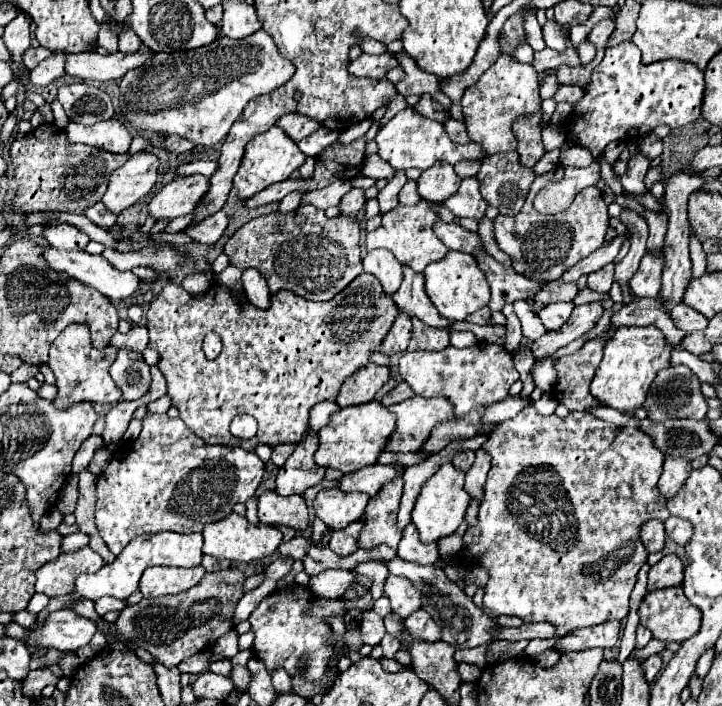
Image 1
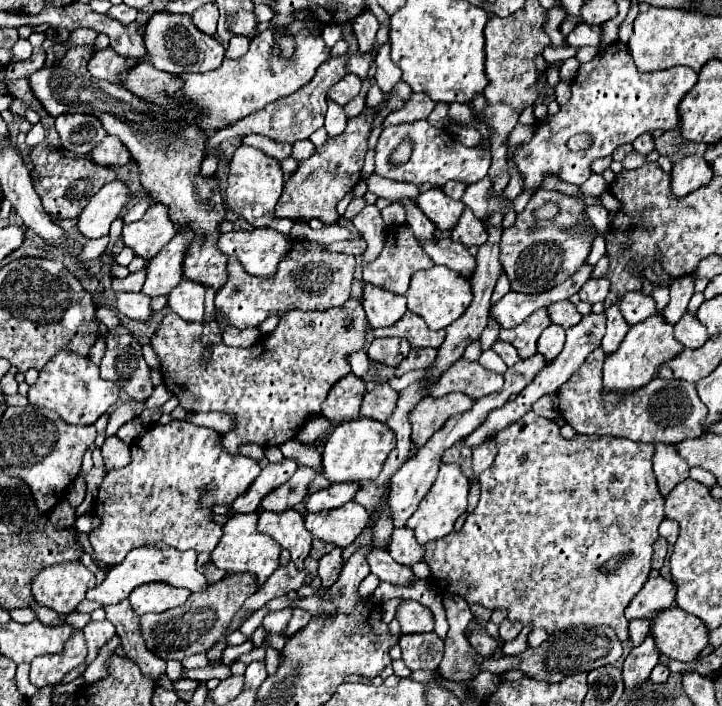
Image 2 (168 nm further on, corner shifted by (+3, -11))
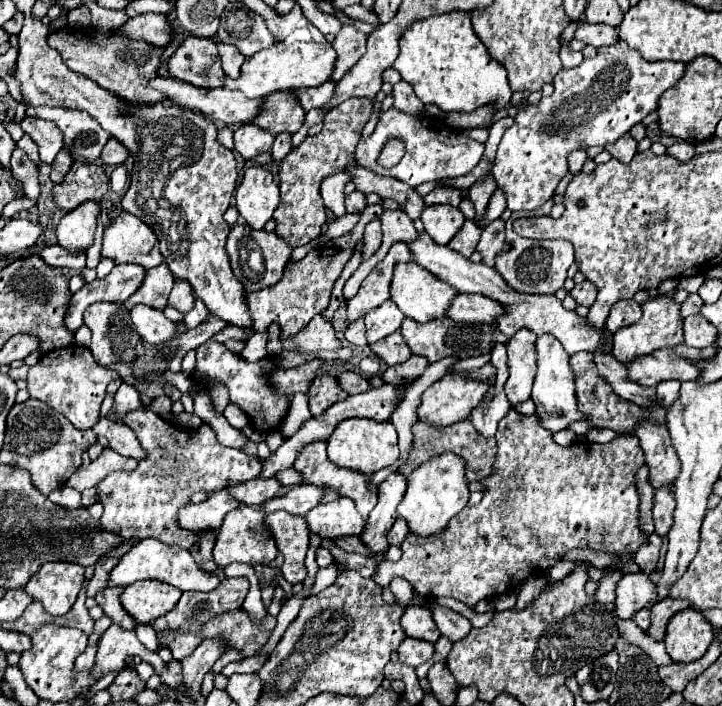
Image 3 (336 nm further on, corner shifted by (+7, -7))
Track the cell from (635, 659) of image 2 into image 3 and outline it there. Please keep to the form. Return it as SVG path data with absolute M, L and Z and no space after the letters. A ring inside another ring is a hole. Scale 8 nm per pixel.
M663 599L659 601L653 609L651 609L651 627L647 631L647 635L651 635L653 639L663 639L665 637L665 627L669 623L669 619L679 613L679 611L685 611L689 609L691 603L687 599Z

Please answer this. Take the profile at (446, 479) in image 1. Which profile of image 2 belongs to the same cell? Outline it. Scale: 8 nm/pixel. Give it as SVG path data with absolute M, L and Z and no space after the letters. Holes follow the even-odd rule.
M443 463L439 467L439 475L433 483L433 487L429 489L429 493L423 497L423 501L419 503L417 513L413 513L407 519L407 527L415 531L415 539L419 545L425 545L427 541L435 541L435 539L443 539L445 535L449 535L453 531L453 523L457 521L457 517L467 509L467 493L469 493L469 479L459 471L459 467L455 465L447 465Z

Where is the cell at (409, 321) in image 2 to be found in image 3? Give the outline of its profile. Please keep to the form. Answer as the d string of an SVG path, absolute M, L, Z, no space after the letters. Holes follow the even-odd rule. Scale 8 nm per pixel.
M447 317L433 319L431 323L415 323L415 319L403 319L403 325L401 325L401 333L411 353L425 357L429 363L435 363L443 357L453 357L453 355L457 359L485 355L495 345L493 331L495 331L495 323L455 323L453 319L447 319Z

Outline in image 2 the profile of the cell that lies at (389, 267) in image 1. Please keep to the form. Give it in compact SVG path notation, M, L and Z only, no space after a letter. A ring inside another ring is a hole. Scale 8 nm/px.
M365 283L361 305L365 307L367 319L373 329L387 327L387 325L393 325L395 321L399 321L407 309L405 303L407 303L405 295L395 295L393 291L385 289L381 285Z

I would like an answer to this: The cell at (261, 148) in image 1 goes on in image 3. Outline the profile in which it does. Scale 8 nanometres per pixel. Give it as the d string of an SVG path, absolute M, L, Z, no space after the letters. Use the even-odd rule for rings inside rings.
M253 165L245 171L243 175L243 181L239 183L237 191L235 191L235 205L237 205L237 211L239 215L253 227L253 229L263 229L263 225L273 217L273 211L277 209L279 205L279 185L273 181L273 175L259 167L259 165Z

